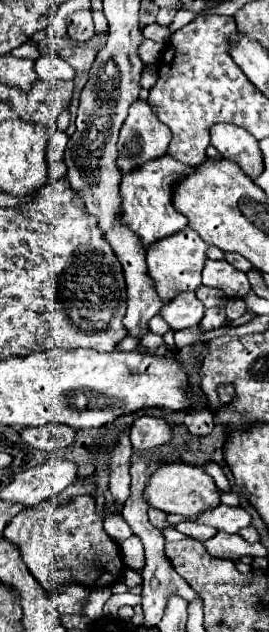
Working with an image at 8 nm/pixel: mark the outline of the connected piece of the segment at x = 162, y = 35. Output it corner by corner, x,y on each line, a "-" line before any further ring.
151,23
151,25
147,25
145,29
143,29
143,35
147,37
147,39
153,39
153,41
159,41
159,43
169,43
169,29
167,27
161,27
161,25
157,25
157,23

